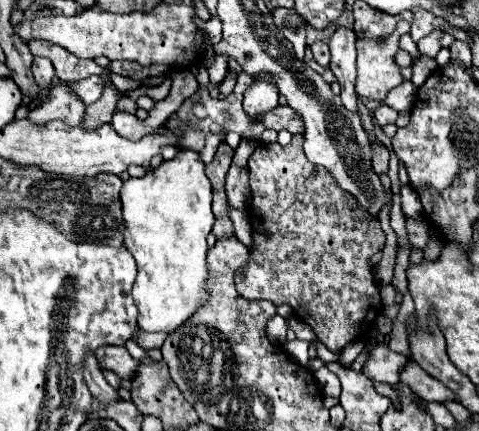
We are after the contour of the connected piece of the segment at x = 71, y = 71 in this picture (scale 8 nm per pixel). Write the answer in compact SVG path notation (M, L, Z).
M30 41L28 49L34 57L46 57L52 61L56 75L60 81L70 83L70 81L82 81L90 75L102 75L104 69L98 67L90 59L78 59L60 45L48 43L48 41Z

